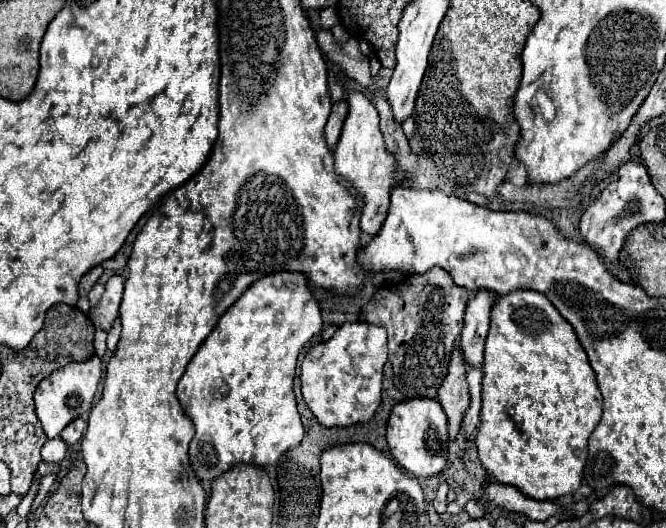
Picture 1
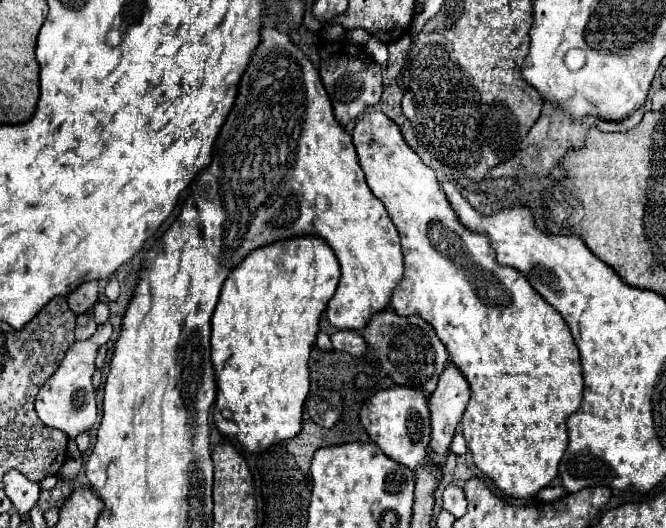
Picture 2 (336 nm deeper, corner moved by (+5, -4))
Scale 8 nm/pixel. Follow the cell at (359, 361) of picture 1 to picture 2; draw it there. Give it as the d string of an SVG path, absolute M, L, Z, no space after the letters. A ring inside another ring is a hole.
M336 331L330 339L332 339L336 351L346 351L354 357L366 357L366 353L368 353L368 347L364 345L362 335L356 331Z

